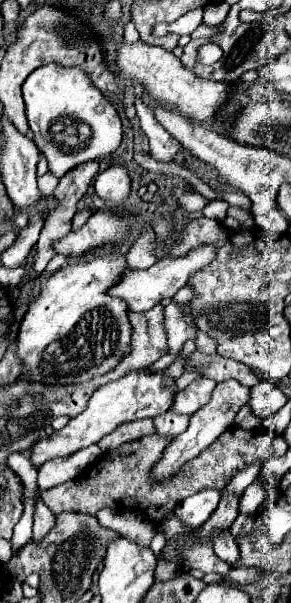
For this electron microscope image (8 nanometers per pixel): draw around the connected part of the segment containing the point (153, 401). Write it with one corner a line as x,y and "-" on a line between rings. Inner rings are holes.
148,368
130,372
124,378
96,390
90,396
84,412
70,418
70,422
62,430
56,430
52,436
40,438
30,450
30,462
38,470
44,462
52,458
72,456
74,452
90,444
98,444
106,434
114,432
124,422
140,420
140,418
154,418
172,406
172,396
174,396
174,380
164,376
162,372
148,372

